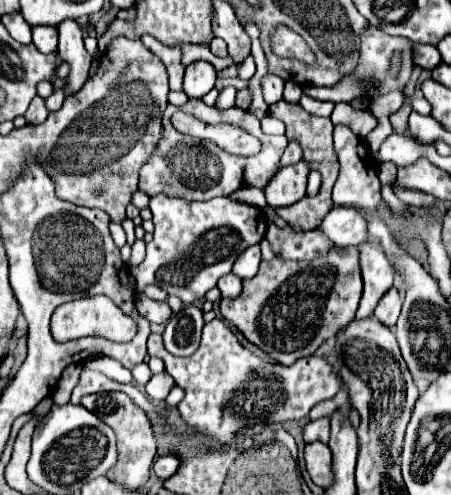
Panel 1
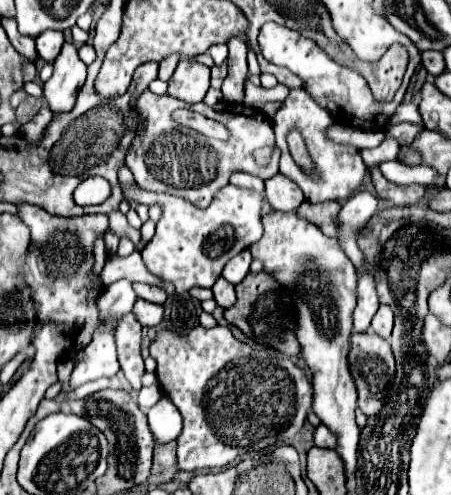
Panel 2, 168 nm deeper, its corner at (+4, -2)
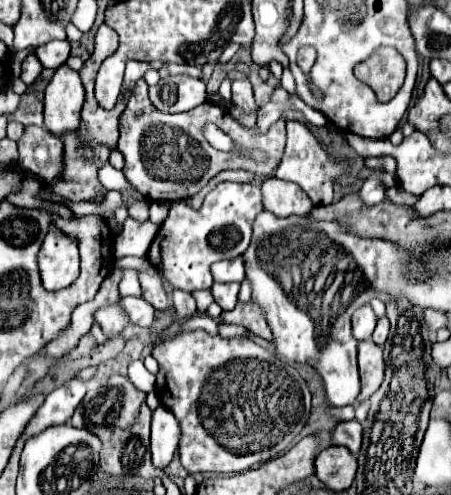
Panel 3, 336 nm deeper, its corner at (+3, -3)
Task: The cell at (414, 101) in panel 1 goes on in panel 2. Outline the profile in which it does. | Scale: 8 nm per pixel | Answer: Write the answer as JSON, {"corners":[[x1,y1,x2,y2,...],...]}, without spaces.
{"corners":[[400,103,398,109,394,111,394,115,388,119,386,127,398,125,398,123,402,123,402,121,408,121,408,123,422,123,420,111,418,111,418,107,416,107,414,103]]}

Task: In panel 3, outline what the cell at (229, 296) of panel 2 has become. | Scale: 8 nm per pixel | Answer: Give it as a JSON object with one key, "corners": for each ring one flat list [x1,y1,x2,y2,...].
{"corners":[[213,284,211,288,215,302,223,310,233,310,237,304,237,294,239,294,239,284]]}

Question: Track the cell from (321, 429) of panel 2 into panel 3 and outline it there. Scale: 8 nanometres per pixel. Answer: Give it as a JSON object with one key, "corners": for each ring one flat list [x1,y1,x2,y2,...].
{"corners":[[349,420,349,422,341,422,335,426,333,434,331,434,331,442,337,446,345,446,351,450,353,456,357,456,361,442,363,442,363,426,357,420]]}

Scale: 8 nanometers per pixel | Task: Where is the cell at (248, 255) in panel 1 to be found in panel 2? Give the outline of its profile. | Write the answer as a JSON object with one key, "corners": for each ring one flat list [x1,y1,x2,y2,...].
{"corners":[[246,249,246,251,238,253,236,257,232,257,232,259,226,263,226,267,224,267,224,271,222,271,222,277,224,277,226,281,230,281,232,285,238,285,238,283,248,275,250,263,252,263,252,255,250,255,250,249]]}

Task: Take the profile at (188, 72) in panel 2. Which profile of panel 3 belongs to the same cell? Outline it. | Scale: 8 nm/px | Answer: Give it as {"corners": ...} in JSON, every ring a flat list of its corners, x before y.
{"corners":[[181,74,161,78,155,86,149,86,149,98,159,112,187,112,207,100,205,84,199,78]]}

